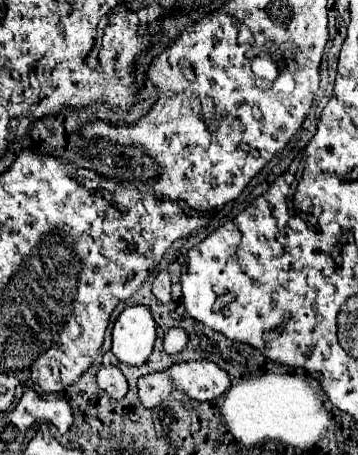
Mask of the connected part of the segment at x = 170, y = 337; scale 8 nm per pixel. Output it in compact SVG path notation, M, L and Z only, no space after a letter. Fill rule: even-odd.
M170 328L164 336L164 350L168 354L178 354L182 352L190 342L190 336L186 334L184 328Z

